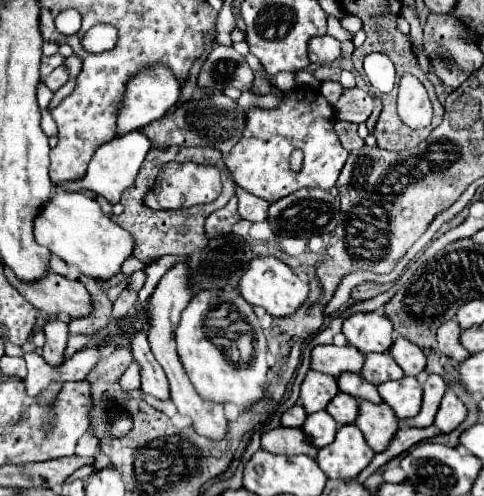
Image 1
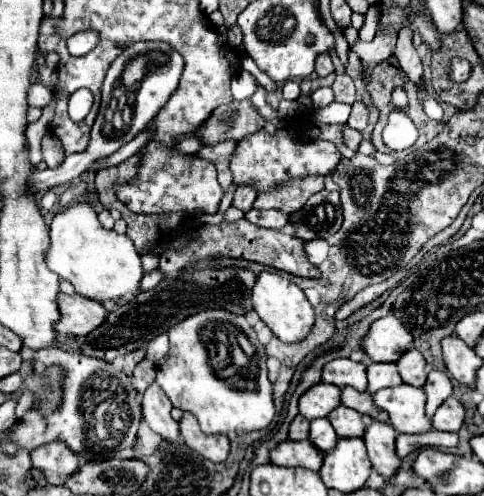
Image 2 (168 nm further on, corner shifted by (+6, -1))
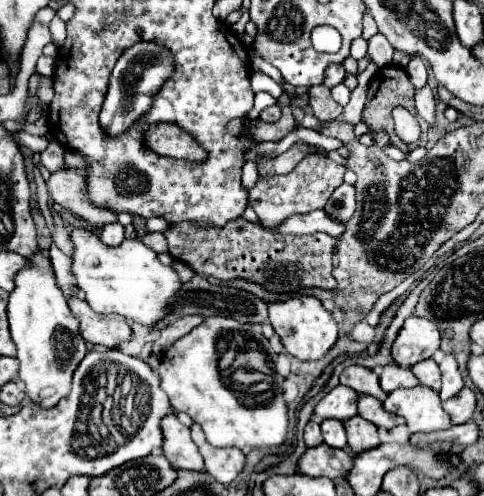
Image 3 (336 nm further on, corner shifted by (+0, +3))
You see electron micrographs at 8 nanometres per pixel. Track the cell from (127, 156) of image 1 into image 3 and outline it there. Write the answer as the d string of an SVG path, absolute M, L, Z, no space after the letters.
M109 224L107 228L101 230L99 238L105 246L121 246L121 242L125 240L123 238L123 226L121 224Z

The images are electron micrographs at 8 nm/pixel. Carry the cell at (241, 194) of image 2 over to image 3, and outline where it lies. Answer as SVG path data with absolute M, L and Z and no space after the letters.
M297 142L293 144L287 152L283 152L281 156L277 156L275 160L259 160L257 168L259 168L259 174L287 174L291 172L305 156L311 156L311 154L319 154L319 156L327 156L327 152L319 146L309 146L309 144L303 144L303 142Z

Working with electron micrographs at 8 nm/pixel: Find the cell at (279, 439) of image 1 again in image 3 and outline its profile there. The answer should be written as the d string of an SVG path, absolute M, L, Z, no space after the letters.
M327 444L307 448L303 458L299 460L299 472L311 478L325 476L329 480L335 480L339 476L347 476L353 466L353 456L345 450L331 448Z

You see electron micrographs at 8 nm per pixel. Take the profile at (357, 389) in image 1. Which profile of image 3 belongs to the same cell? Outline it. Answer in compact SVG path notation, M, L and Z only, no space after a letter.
M359 396L359 416L365 418L367 422L379 426L379 428L395 428L399 424L403 424L403 418L383 410L383 404L377 400L377 398L371 398L371 396Z

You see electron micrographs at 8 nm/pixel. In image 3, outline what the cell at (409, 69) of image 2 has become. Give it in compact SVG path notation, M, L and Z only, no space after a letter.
M429 86L415 92L415 108L417 108L417 114L429 124L429 128L437 126L437 122L435 122L435 98L433 98L433 92Z

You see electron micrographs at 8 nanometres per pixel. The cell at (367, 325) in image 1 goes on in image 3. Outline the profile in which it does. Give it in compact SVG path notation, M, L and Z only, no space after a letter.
M411 316L405 320L405 326L401 328L393 344L393 358L399 366L411 368L421 360L433 358L433 354L439 350L439 344L441 344L439 328L429 320Z

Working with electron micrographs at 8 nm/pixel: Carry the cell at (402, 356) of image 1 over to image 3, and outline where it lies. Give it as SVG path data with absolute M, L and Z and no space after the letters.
M423 360L423 362L415 364L411 370L423 386L429 386L437 392L441 390L441 372L439 372L439 366L435 360Z

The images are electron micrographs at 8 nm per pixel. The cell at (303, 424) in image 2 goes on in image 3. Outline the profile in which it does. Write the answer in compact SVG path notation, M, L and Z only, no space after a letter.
M311 420L311 422L307 424L307 428L305 428L305 444L307 444L309 448L323 444L321 428L319 428L319 424L317 424L317 422L313 422L313 420Z

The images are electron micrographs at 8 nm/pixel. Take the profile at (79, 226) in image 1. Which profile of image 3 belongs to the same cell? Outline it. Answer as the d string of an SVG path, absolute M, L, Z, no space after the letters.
M75 228L71 232L75 244L73 274L85 292L89 306L99 314L121 314L131 322L155 326L171 314L173 298L181 290L181 280L171 266L159 262L157 254L139 240L123 240L121 246L105 246L93 230Z

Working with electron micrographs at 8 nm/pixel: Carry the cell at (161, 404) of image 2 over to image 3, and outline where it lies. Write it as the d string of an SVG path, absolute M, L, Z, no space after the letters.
M169 414L161 422L165 434L163 454L171 462L175 470L191 470L191 472L205 472L203 456L199 454L197 446L191 440L191 432L183 426L175 414Z

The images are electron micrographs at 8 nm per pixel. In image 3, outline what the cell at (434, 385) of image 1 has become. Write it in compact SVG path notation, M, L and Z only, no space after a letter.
M445 354L439 366L441 366L441 374L443 374L443 388L441 388L439 396L441 396L441 400L447 400L463 388L463 376L451 354Z

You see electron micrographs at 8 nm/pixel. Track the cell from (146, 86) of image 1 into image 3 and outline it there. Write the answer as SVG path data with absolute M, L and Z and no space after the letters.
M137 42L125 54L119 58L119 62L113 68L109 92L101 110L101 126L109 136L119 136L127 132L149 108L153 96L159 92L163 82L173 72L173 58L171 52L165 46L159 46L155 42Z

